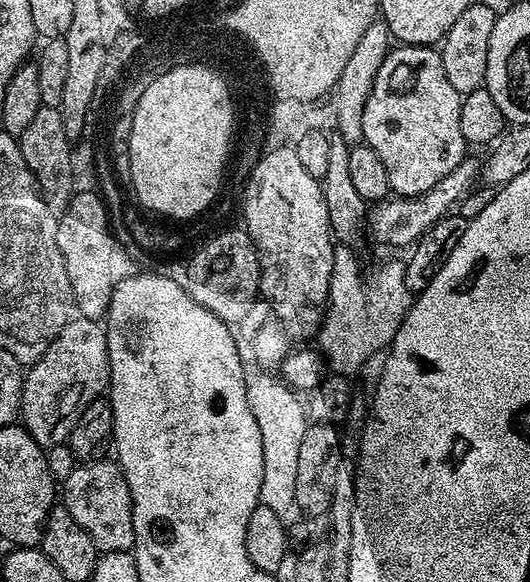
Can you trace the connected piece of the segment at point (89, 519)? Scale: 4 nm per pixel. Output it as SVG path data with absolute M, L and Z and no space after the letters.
M83 461L75 467L67 475L67 480L61 483L61 503L62 506L69 509L69 513L73 513L73 517L77 520L77 525L81 525L81 529L85 529L85 533L89 533L89 537L93 537L96 548L100 552L105 551L131 551L135 546L135 530L133 529L133 513L131 512L131 494L129 487L123 476L123 469L118 462L111 463L95 463L99 461Z

